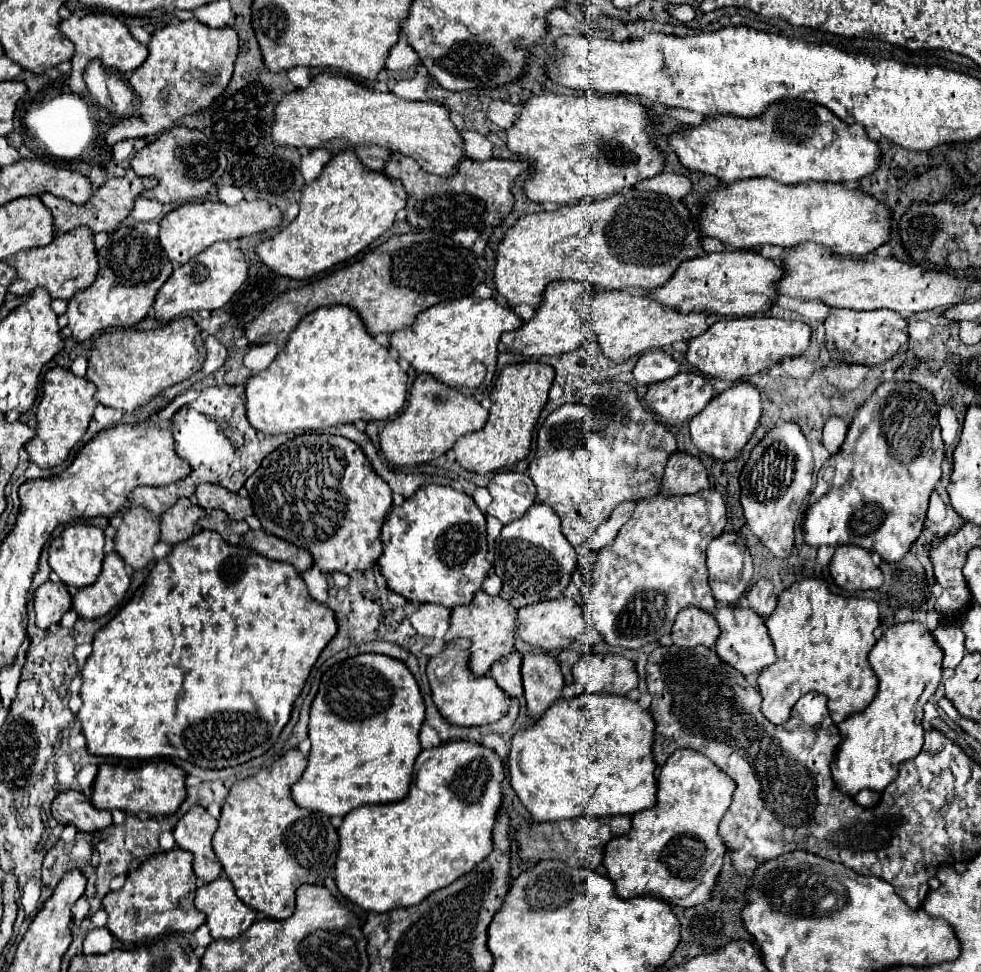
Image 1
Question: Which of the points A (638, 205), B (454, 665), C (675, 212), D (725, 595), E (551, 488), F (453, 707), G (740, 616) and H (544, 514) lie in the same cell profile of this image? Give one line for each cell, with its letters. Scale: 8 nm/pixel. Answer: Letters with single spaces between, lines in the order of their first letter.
A C
B F
D
E
G
H

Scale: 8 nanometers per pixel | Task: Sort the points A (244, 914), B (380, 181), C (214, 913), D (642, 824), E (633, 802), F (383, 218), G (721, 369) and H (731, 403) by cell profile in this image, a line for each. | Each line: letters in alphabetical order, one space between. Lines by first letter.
A C
B F
D
E
G
H

